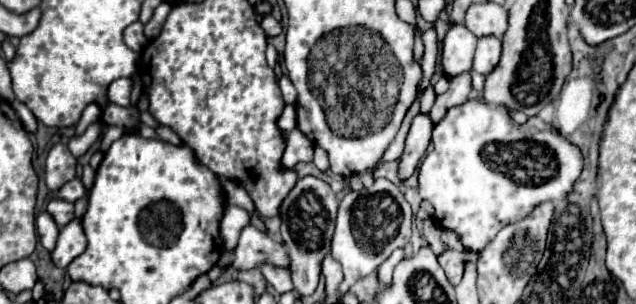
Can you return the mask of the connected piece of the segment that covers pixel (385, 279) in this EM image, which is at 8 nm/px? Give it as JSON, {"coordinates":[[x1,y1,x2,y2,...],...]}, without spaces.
{"coordinates":[[396,249,380,267,378,267,378,281,382,285,390,285,392,283,392,273,394,273,394,267,404,259,404,249]]}

